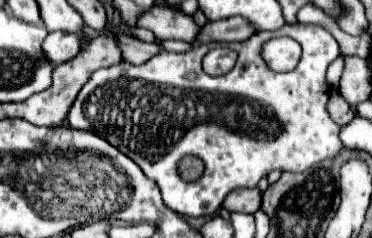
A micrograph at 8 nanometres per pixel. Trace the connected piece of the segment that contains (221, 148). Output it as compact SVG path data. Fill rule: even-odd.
M288 23L278 31L258 31L242 43L210 41L194 47L188 53L164 51L142 65L120 63L96 71L84 85L84 89L78 93L74 105L68 111L66 121L72 129L92 131L104 137L110 145L114 145L132 161L136 161L146 173L146 177L154 179L160 185L162 199L168 209L184 217L206 217L222 207L226 195L232 189L256 187L258 181L272 169L300 173L312 167L314 163L324 161L324 157L334 157L342 149L342 143L338 139L340 125L332 121L326 109L330 95L330 85L326 83L326 69L338 55L340 49L332 33L326 31L322 25L312 23ZM280 35L296 39L302 47L300 63L290 73L270 71L260 57L262 43ZM214 47L232 47L238 51L238 61L234 69L224 77L208 77L202 71L202 57ZM184 155L196 155L206 165L204 175L194 183L182 181L176 173L176 163Z

